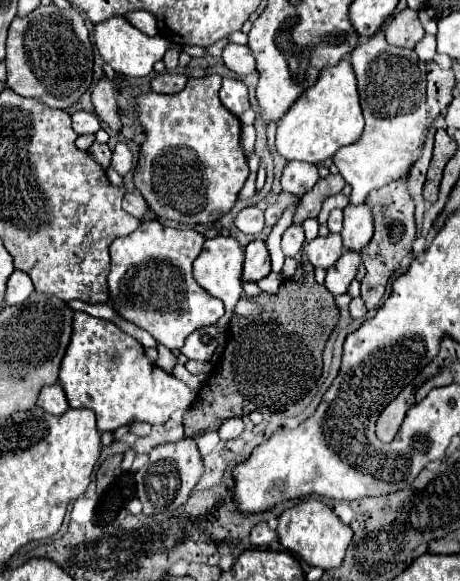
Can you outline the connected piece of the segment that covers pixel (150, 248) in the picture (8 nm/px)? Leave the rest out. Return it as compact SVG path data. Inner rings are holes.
M144 221L134 233L118 237L110 245L112 269L108 275L108 289L112 293L114 309L124 319L146 329L158 343L166 345L168 349L180 349L190 333L194 333L200 327L216 325L218 319L224 315L224 303L208 295L208 291L204 291L192 275L192 263L200 255L204 241L204 235L196 233L194 229L172 229L162 227L158 221Z

